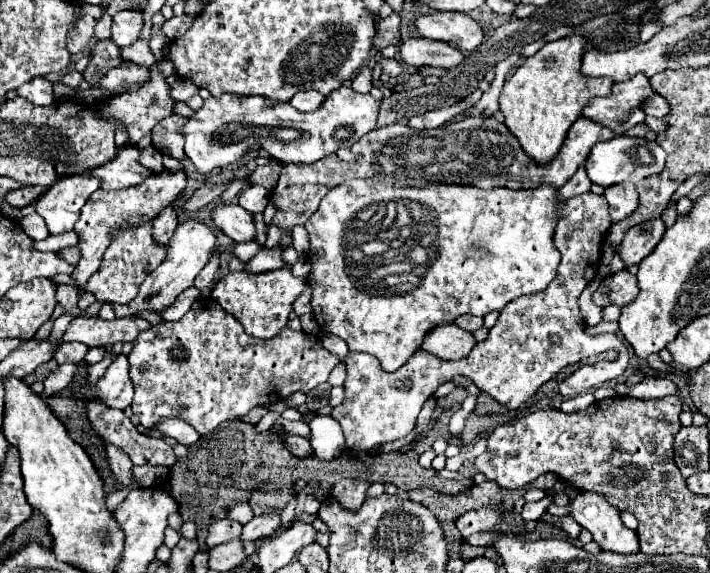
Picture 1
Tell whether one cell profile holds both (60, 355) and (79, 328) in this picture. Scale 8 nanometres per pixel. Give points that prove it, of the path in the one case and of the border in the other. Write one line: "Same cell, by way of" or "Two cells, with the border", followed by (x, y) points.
Two cells, with the border (62, 342), (77, 341), (85, 344), (85, 346), (88, 346), (90, 349)

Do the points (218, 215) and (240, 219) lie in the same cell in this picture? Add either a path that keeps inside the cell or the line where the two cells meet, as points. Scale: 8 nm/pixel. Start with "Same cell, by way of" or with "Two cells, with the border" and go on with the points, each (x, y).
Same cell, by way of (229, 219)

